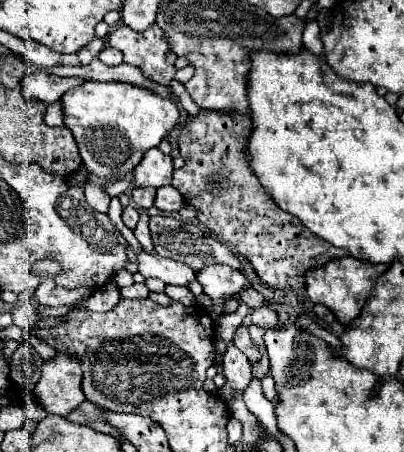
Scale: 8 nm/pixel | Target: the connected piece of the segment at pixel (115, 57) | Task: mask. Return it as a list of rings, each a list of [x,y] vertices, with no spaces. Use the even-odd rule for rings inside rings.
[[[105,48],[101,54],[99,54],[99,60],[103,62],[103,64],[107,64],[107,66],[117,66],[117,64],[121,64],[123,62],[123,56],[121,56],[121,52],[117,52],[115,48]]]

